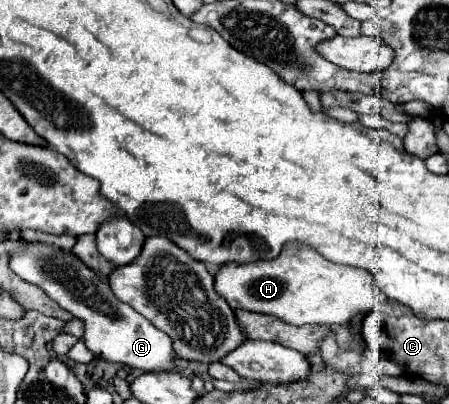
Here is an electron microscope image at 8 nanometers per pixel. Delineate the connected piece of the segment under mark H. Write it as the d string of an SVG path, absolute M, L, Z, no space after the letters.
M288 243L272 261L220 265L214 275L214 289L232 309L272 315L288 325L342 325L354 313L372 311L376 283L364 269L332 263L308 245Z

